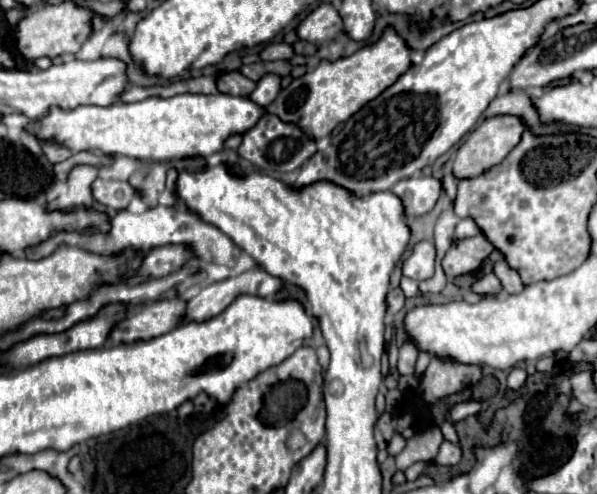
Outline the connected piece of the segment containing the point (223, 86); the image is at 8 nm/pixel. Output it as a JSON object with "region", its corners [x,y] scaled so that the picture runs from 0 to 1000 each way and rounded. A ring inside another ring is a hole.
{"region":[[[399,144],[379,148],[379,152],[372,152],[365,160],[365,180],[372,188],[385,188],[385,192],[405,192],[405,196],[412,196],[412,192],[419,192],[425,184],[425,176],[429,176],[429,168],[422,160],[415,160],[415,156],[409,156]]]}

